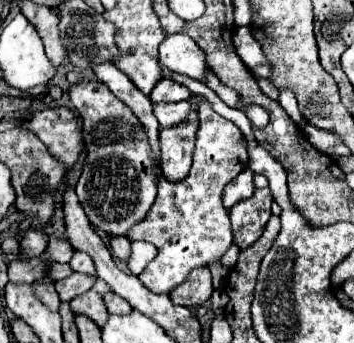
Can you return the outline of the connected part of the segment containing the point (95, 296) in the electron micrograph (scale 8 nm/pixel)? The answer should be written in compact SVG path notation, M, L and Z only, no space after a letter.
M97 281L97 285L95 285L91 291L75 297L69 305L71 305L71 309L73 309L75 313L85 313L87 317L91 317L91 320L101 327L101 325L105 325L105 321L107 321L108 318L107 309L105 309L103 299L101 299L105 291L109 291L107 283Z

